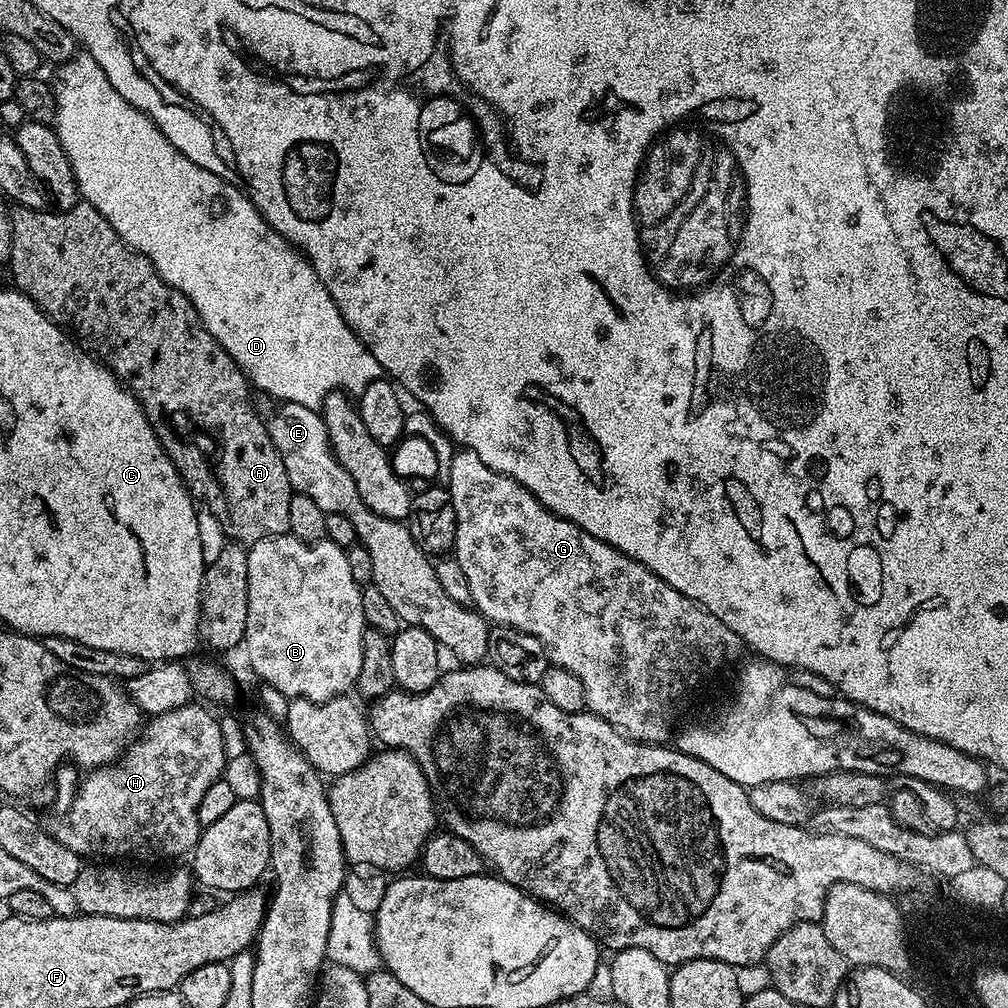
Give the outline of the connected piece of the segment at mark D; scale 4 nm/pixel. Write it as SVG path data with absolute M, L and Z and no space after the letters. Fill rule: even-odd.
M77 54L66 63L59 65L55 71L56 123L54 127L62 142L62 150L66 150L66 158L70 158L70 162L74 166L74 178L80 187L83 203L94 206L94 210L98 210L98 214L102 214L102 218L106 218L106 222L110 222L110 226L114 226L116 233L135 252L142 253L156 267L158 274L170 287L186 294L186 298L190 298L190 302L194 306L194 310L198 310L200 320L206 326L206 330L220 343L222 350L226 350L226 354L230 354L230 358L234 358L234 362L248 377L253 389L261 388L262 391L269 392L276 402L297 404L320 410L323 409L324 400L331 392L339 390L345 394L359 394L364 391L366 386L370 386L370 382L381 379L382 373L378 366L378 358L374 358L374 354L370 354L370 350L357 338L354 330L346 322L346 318L342 318L334 298L330 298L330 290L326 290L326 286L322 286L322 278L318 278L308 257L268 225L262 218L262 214L252 205L251 196L245 194L229 180L224 180L218 174L210 174L210 170L190 162L190 158L186 158L186 154L182 154L173 146L170 138L166 138L166 134L162 134L162 130L158 130L158 126L148 115L142 110L138 110L130 102L126 102L126 98L122 98L122 94L118 94L118 90L114 90L114 86L110 86L110 78L106 78L102 66L98 66L98 62L94 62L92 56Z

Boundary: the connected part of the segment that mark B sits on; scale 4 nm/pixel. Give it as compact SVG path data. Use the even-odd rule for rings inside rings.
M291 534L271 536L254 542L248 548L248 609L246 610L246 634L242 645L248 651L248 664L261 676L260 680L280 691L287 698L309 700L315 704L326 702L335 696L351 693L356 686L358 670L362 670L362 638L365 630L362 610L362 585L354 582L350 566L346 563L346 551L339 548L333 540L323 539L316 544L307 544Z

